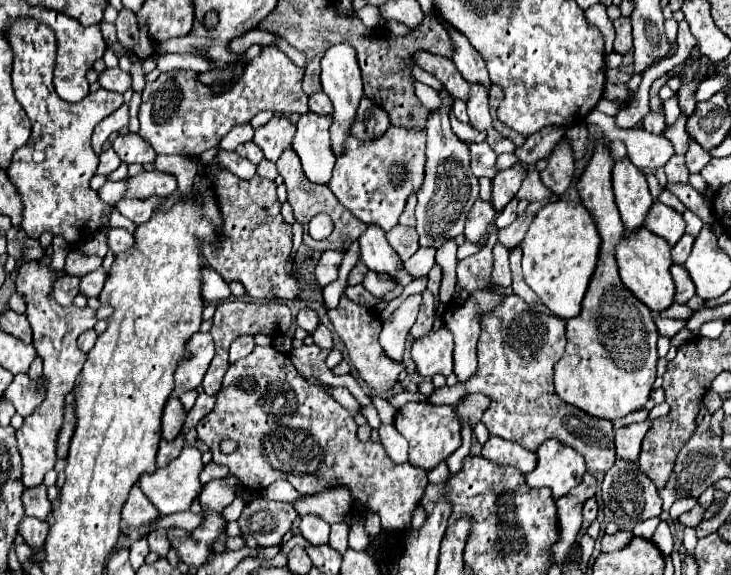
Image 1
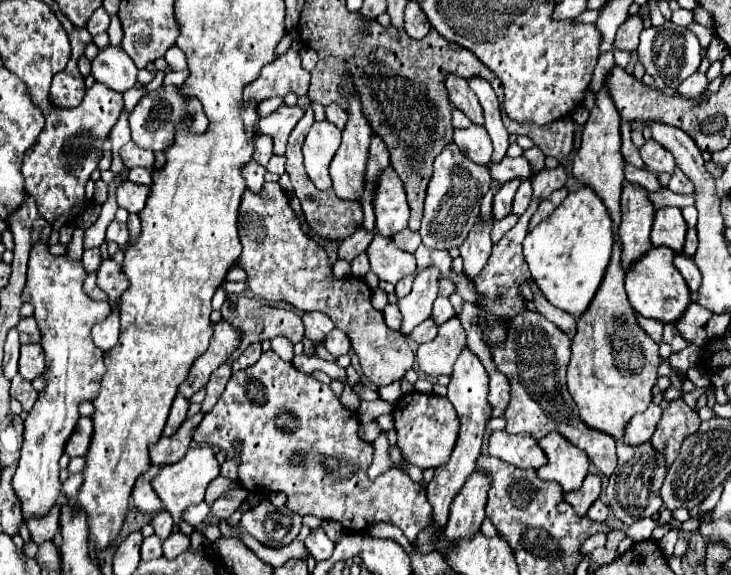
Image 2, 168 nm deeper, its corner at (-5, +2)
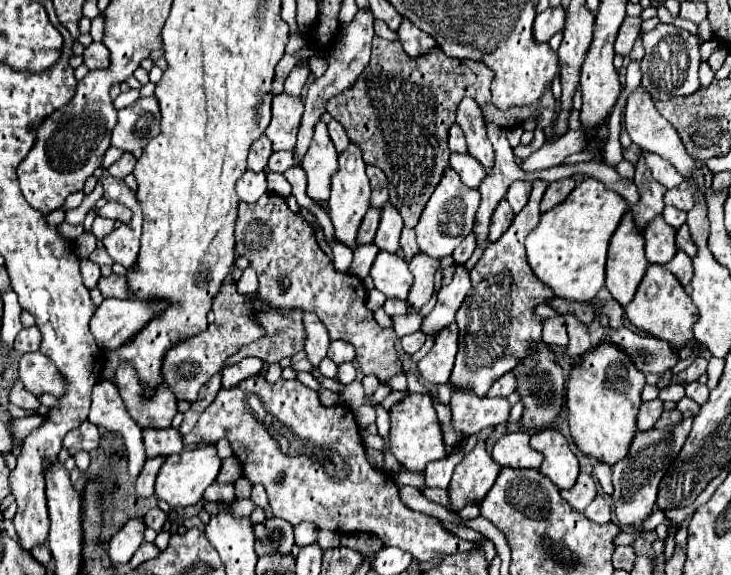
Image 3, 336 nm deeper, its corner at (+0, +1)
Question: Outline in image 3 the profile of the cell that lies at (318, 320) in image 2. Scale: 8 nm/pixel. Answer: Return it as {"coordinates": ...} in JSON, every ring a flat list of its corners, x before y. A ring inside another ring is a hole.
{"coordinates":[[304,313,304,327,306,327,306,355,308,361,318,367,320,361,326,357,330,337,324,329,322,321,314,313]]}

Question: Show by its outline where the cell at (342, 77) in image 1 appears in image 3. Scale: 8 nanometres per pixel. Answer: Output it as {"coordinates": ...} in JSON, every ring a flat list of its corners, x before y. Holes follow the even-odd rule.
{"coordinates":[[350,143,348,149,338,157,338,163,340,163,340,169,332,177,332,195,330,195,330,203,328,203,328,215,330,215,332,227,334,227,334,239,350,249,356,249,360,221,364,219,364,215,370,207,370,183,366,177,366,165,362,161,362,153,360,153,358,145]]}

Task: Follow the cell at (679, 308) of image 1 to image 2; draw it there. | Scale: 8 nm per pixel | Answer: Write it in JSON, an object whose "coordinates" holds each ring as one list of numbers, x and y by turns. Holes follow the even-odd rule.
{"coordinates":[[691,302,687,306,687,310,683,312,683,316,679,320,675,320,675,328,683,334,683,338,687,338,689,342,703,346,707,336,705,336,705,324,707,320,713,316,713,312,709,312,707,308,701,308,701,304]]}

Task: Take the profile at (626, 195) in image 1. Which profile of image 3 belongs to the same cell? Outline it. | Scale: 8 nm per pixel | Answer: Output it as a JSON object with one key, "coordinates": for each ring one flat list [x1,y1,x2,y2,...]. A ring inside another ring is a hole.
{"coordinates":[[626,213,610,241,606,263,606,289,622,307,632,301,646,269,644,237,636,229,632,215]]}

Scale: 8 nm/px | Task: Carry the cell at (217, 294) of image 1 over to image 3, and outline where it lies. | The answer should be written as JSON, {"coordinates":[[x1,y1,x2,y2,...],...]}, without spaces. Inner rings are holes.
{"coordinates":[[246,267,244,273,242,273,242,277,240,277,240,281,236,283,236,287,244,295,256,293,256,289,258,289,258,275,256,275,256,271,252,267]]}

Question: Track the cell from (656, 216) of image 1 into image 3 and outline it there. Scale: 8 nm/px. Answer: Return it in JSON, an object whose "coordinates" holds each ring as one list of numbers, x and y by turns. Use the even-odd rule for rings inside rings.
{"coordinates":[[656,217,646,229,644,229,644,249,646,259,652,265,666,265,674,253,676,253,676,231,664,221,664,217]]}

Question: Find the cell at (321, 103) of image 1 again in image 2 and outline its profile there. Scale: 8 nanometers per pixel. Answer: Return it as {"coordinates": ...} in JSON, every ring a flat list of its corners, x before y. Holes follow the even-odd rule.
{"coordinates":[[327,104,325,106,325,116,327,116,329,122,337,124,339,128,343,128,345,122,347,122,347,112,339,104]]}

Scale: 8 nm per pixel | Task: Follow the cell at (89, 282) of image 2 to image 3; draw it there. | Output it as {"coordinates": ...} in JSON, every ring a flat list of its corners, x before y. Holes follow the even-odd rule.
{"coordinates":[[80,258,80,270,83,283,89,290,96,287,99,278,101,277,101,270,99,265,93,263,89,259]]}

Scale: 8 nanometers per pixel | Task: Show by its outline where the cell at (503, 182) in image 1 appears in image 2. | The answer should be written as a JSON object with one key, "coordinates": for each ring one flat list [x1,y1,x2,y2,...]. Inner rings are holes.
{"coordinates":[[509,180,497,190,497,194,493,198,493,216,495,216,495,220,501,220,507,214,511,214,511,202,513,202,515,190,519,188,519,182,521,180]]}

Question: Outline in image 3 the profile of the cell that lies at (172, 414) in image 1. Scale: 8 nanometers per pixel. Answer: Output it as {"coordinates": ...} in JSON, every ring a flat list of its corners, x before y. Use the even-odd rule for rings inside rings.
{"coordinates":[[120,365,120,369,116,369,114,385,130,417,142,429,170,427,172,417,176,415,176,397,166,385,160,385,160,389,156,389,150,399,144,397,140,389,140,377,136,377,136,369,132,369,132,365]]}

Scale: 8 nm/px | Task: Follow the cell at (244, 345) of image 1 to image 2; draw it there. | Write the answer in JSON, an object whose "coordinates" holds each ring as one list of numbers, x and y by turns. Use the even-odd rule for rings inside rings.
{"coordinates":[[253,342,235,362,233,362,233,372,237,372,237,370,243,370,243,368,249,368,251,364,255,364,257,362,257,358,261,356,261,344,257,344,257,342]]}

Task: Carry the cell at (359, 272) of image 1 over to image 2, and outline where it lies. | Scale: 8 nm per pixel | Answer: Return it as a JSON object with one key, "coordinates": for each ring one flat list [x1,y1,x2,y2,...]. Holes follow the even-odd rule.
{"coordinates":[[363,252,363,254,359,254,353,262,351,262,351,266,353,266,353,274,355,276,365,276,367,272,369,272,369,260,367,260,367,254]]}

